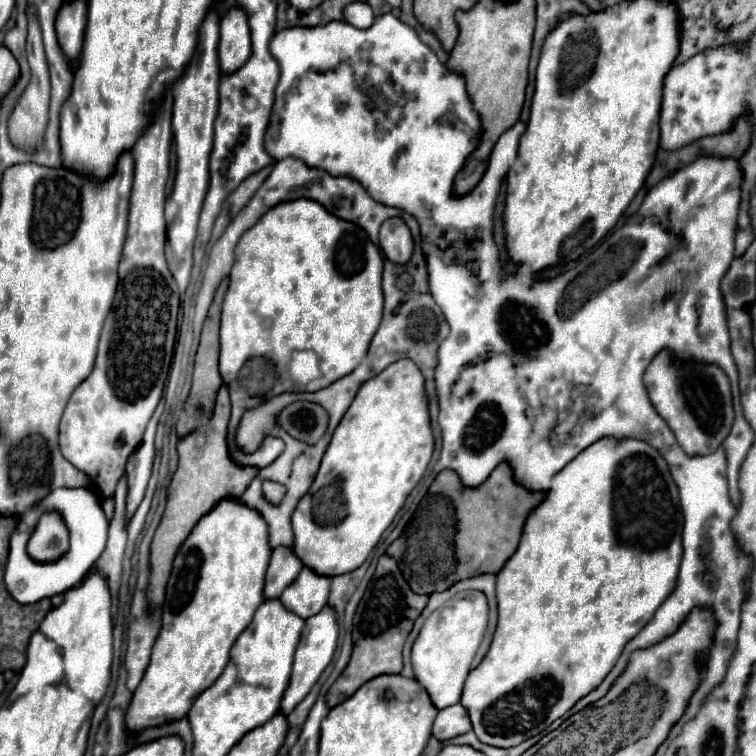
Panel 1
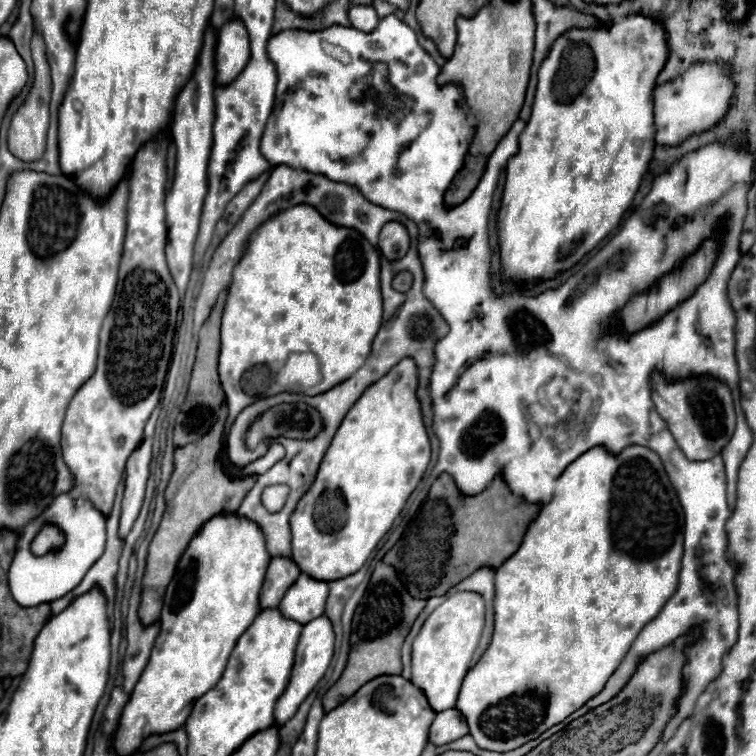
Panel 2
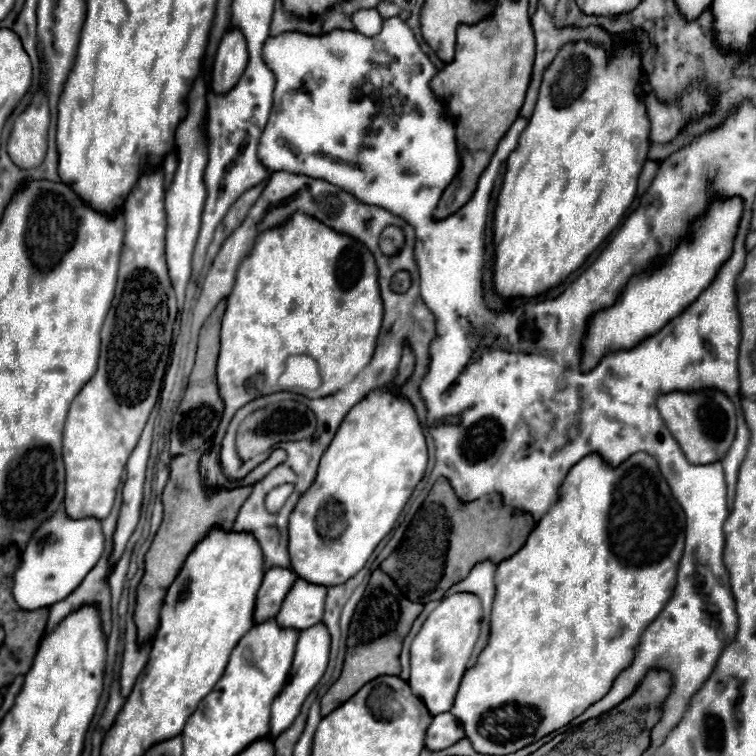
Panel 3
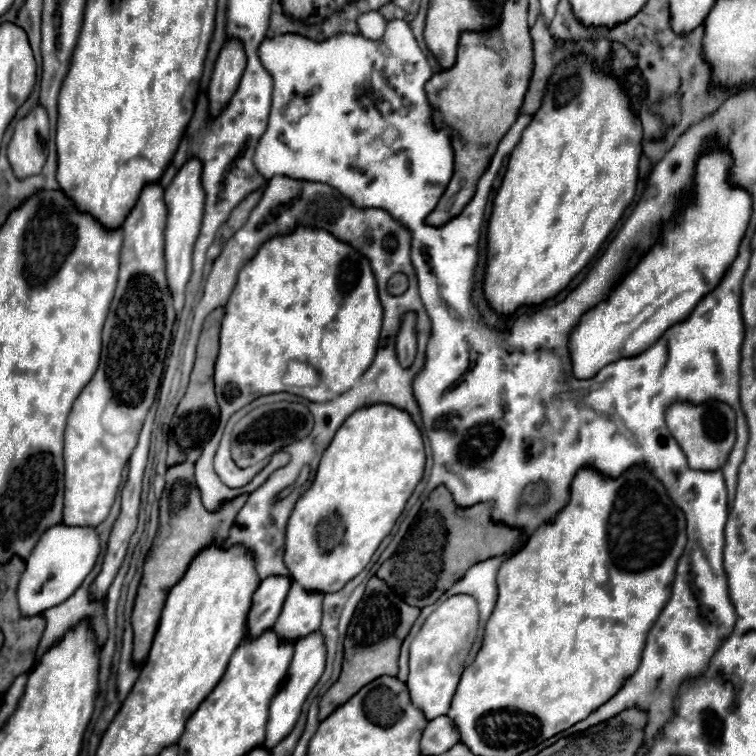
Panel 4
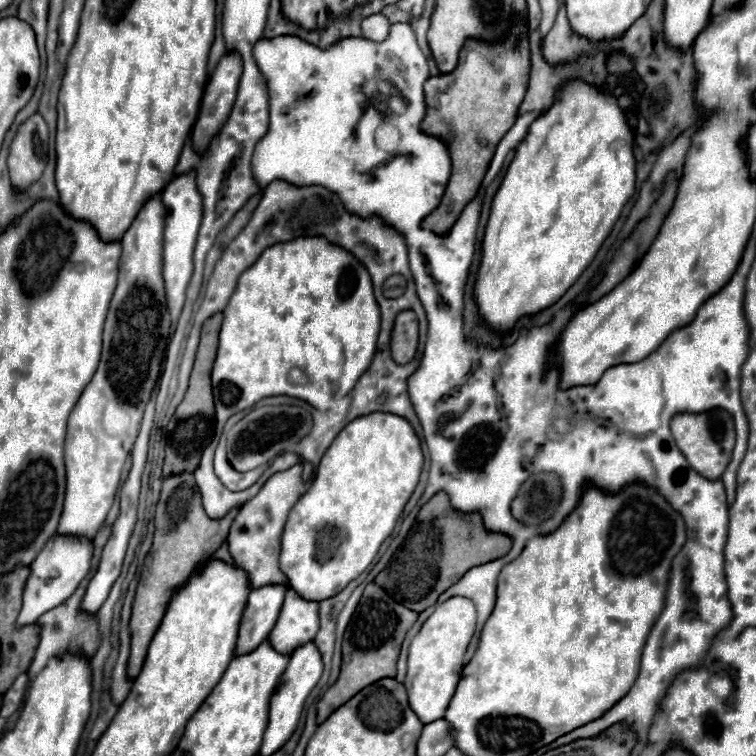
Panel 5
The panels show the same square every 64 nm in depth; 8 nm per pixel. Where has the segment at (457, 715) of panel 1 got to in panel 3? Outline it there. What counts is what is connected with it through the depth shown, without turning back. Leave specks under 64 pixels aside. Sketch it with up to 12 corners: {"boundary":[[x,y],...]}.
{"boundary":[[450,712],[434,716],[426,748],[442,750],[466,736]]}

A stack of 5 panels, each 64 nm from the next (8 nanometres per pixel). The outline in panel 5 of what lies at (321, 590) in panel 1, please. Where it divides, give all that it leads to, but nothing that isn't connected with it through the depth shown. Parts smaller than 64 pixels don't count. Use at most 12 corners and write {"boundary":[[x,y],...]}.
{"boundary":[[286,592],[270,642],[292,654],[316,636],[320,604]]}

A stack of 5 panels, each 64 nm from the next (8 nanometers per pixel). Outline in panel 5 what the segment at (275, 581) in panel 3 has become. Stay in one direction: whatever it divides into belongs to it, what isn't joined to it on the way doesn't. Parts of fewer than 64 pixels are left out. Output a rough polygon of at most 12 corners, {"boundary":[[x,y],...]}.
{"boundary":[[286,590],[250,592],[234,654],[254,650],[278,620]]}

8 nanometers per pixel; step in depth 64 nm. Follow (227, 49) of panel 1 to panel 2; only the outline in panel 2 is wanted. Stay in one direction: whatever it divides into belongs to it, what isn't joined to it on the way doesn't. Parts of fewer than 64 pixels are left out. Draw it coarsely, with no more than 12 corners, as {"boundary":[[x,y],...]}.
{"boundary":[[240,18],[228,20],[216,44],[216,82],[228,84],[250,60]]}

